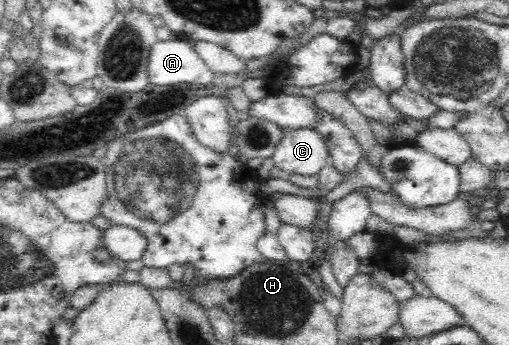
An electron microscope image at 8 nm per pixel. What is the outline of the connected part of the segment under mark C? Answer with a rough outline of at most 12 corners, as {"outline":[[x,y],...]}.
{"outline":[[312,127],[284,128],[274,166],[317,176],[330,163],[325,140]]}

